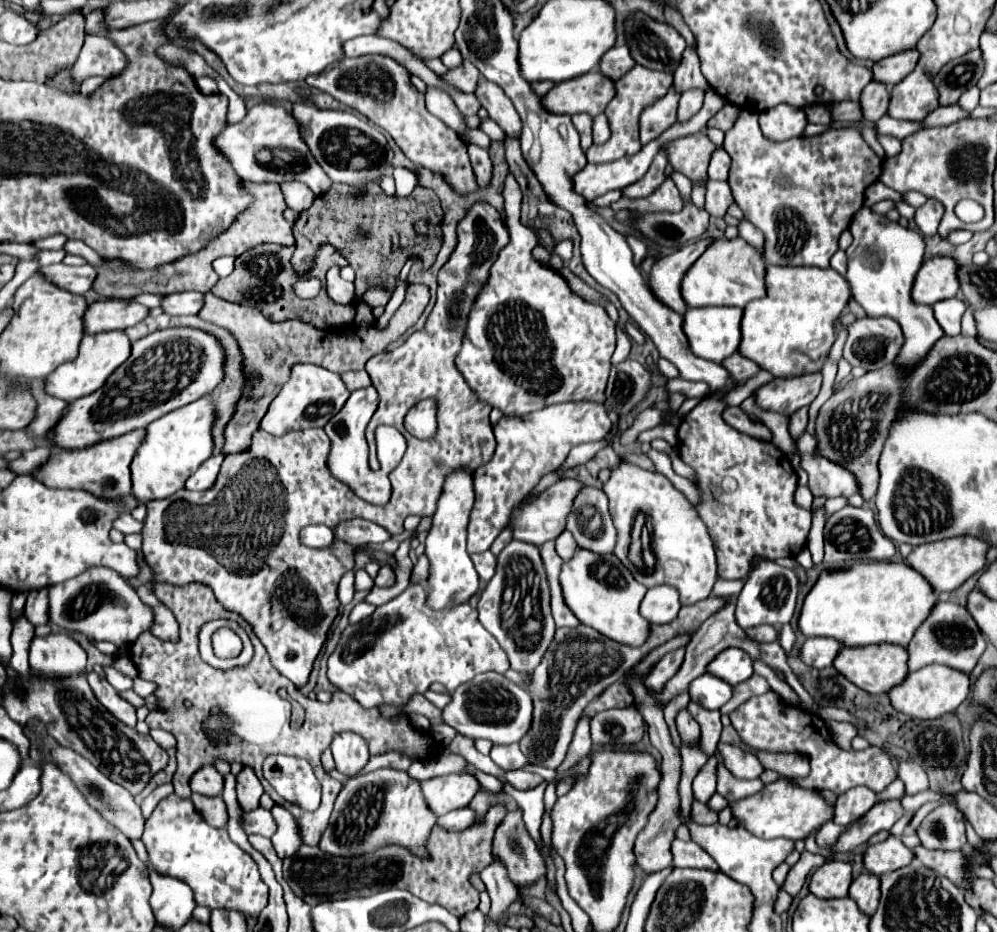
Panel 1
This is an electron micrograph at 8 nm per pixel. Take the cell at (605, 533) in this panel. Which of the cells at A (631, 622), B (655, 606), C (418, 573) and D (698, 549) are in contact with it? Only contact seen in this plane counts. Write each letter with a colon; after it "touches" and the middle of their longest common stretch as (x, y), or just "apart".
A: touches (594, 551)
B: apart
C: apart
D: touches (611, 518)

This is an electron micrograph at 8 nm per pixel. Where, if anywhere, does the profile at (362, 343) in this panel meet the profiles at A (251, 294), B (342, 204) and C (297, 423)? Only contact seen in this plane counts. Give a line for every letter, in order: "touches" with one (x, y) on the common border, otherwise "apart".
A: touches (280, 321)
B: touches (362, 326)
C: touches (289, 378)

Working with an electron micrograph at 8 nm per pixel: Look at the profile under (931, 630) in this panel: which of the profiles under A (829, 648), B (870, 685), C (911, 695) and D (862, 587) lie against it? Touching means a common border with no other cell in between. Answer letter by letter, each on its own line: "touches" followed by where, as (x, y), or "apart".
A: apart
B: touches (907, 658)
C: touches (939, 664)
D: touches (921, 622)

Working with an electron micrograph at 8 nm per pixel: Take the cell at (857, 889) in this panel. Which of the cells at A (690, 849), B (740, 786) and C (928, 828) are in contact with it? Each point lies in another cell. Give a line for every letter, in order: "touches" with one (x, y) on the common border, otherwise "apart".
A: apart
B: apart
C: apart

